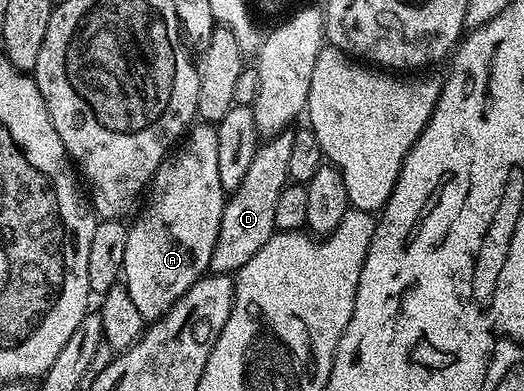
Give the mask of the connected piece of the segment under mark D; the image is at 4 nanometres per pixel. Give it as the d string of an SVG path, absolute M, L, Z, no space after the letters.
M287 130L259 143L248 172L235 192L229 193L220 218L220 234L212 250L209 271L214 274L233 274L268 242L276 229L276 201L290 180L288 162L291 161L294 132Z

